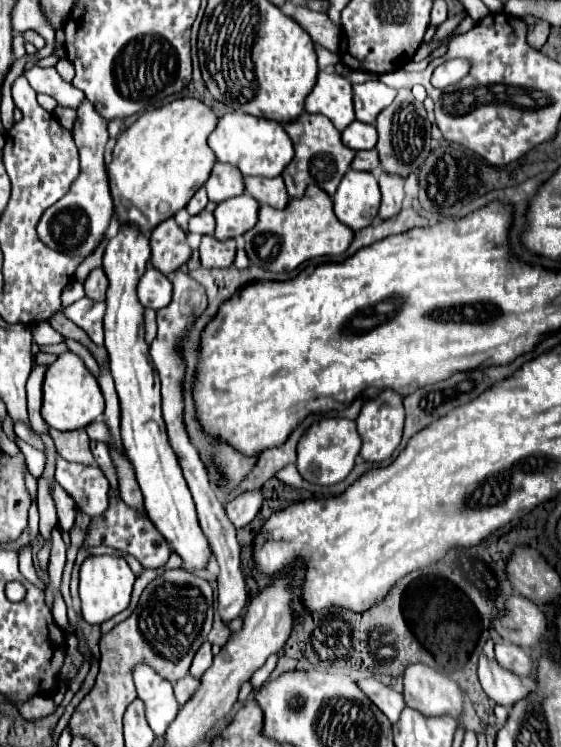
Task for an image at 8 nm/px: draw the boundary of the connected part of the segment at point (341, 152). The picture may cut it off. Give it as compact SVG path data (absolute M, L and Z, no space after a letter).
M303 113L301 119L285 125L285 131L291 137L293 147L295 147L293 161L281 173L281 177L283 177L285 185L287 185L287 193L291 197L301 197L305 193L307 185L317 185L317 187L321 187L323 191L327 191L333 197L339 181L343 179L347 169L351 167L351 161L355 159L355 151L343 145L341 133L323 115Z

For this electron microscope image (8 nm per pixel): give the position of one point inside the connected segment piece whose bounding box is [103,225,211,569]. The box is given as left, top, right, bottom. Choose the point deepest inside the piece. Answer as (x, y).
(168, 501)

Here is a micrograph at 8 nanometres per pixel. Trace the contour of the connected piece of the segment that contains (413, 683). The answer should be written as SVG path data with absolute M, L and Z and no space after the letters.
M415 663L405 669L403 683L403 697L411 709L423 713L425 717L451 715L457 725L463 727L461 717L465 707L465 695L453 679L435 671L433 667Z

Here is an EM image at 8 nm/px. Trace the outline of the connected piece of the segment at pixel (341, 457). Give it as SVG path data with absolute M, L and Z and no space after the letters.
M323 417L315 421L301 437L301 443L297 443L297 469L301 477L309 483L335 485L349 475L355 465L355 457L359 455L359 449L361 437L355 429L355 421L343 417Z

